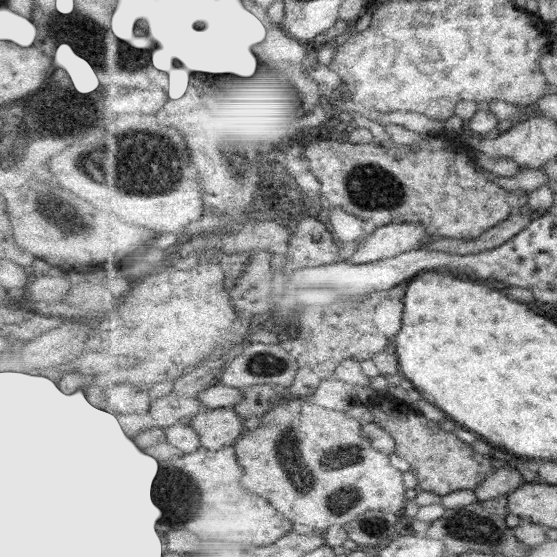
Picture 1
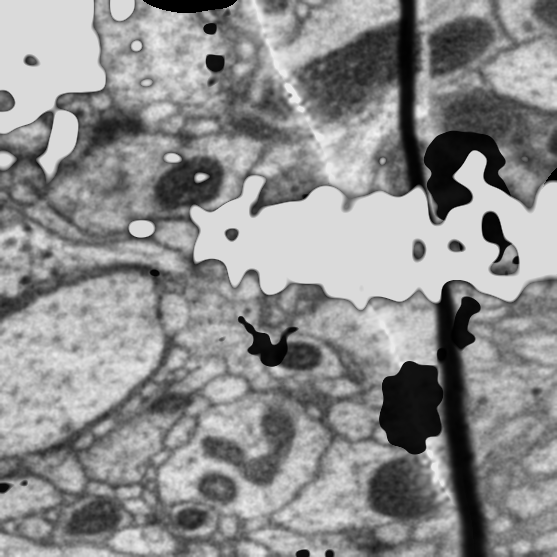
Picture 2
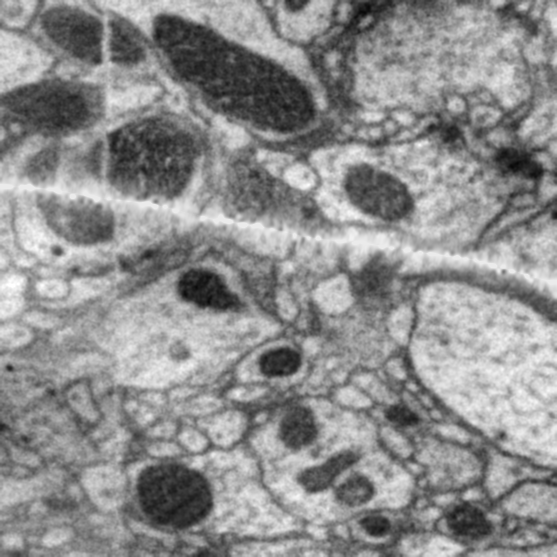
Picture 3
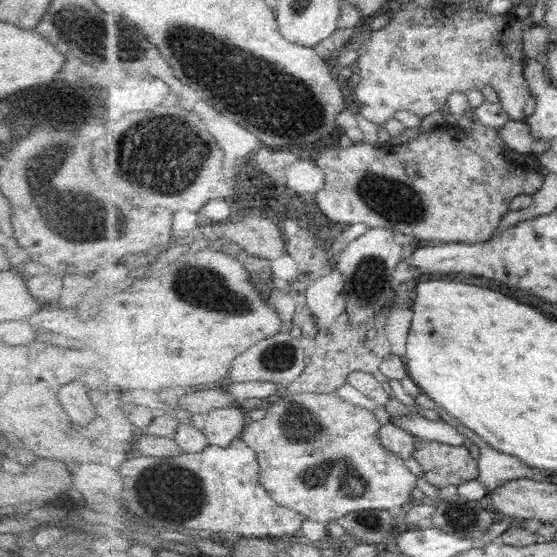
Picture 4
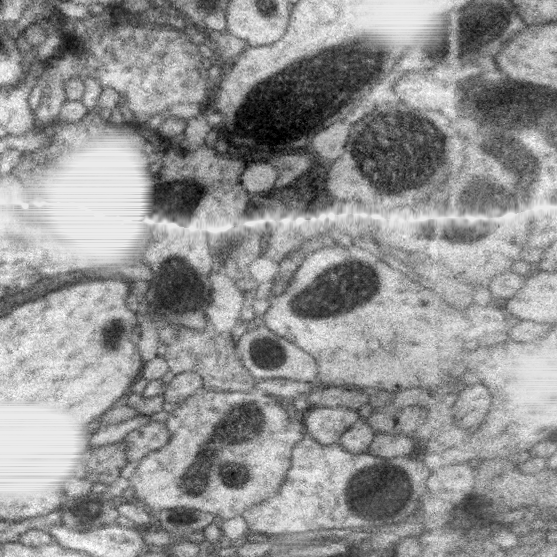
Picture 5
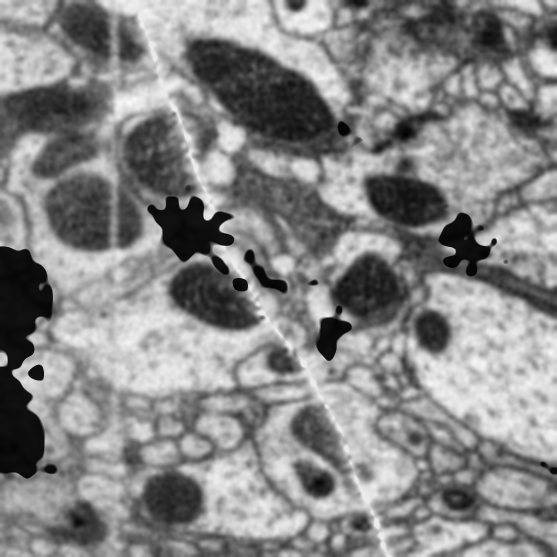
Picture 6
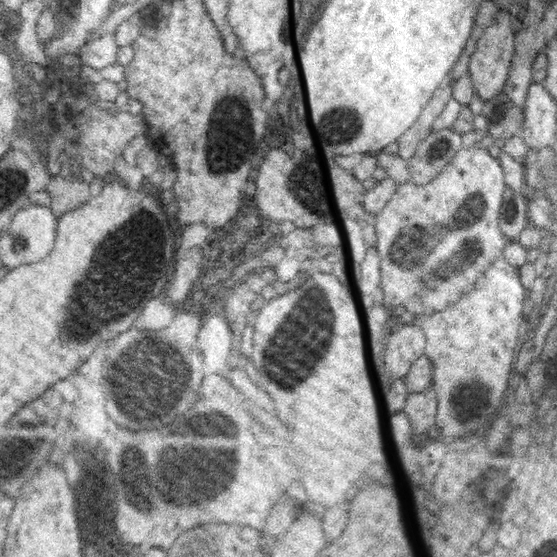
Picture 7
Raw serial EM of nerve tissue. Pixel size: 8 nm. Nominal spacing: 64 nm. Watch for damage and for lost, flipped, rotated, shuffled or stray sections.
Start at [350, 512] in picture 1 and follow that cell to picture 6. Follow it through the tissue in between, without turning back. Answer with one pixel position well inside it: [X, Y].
[330, 455]

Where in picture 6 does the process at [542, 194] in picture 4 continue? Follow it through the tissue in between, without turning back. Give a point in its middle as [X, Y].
[552, 184]

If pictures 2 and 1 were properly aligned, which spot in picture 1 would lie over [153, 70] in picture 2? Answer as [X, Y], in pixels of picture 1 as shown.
[416, 78]

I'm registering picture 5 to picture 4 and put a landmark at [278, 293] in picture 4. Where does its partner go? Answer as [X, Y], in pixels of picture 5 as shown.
[270, 293]

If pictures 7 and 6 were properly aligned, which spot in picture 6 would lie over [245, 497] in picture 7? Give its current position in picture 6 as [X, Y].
[60, 257]

